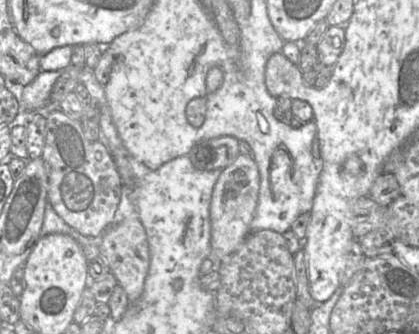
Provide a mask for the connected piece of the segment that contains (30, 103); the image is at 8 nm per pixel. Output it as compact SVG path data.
M41 70L36 78L23 87L21 108L30 112L46 112L53 106L50 102L54 83L62 74L62 70Z

